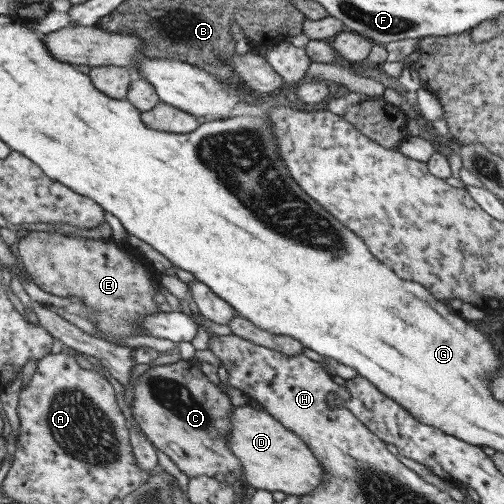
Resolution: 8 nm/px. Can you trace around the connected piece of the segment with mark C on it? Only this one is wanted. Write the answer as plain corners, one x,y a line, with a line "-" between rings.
180,359
173,364
159,364
145,370
136,379
133,386
133,400
131,400
131,414
145,437
159,452
162,452
184,475
189,477
207,476
216,474
235,474
237,479
242,478
242,467
233,453
227,447
227,432
231,430
229,414
234,406
227,395
212,383
201,371
197,360

